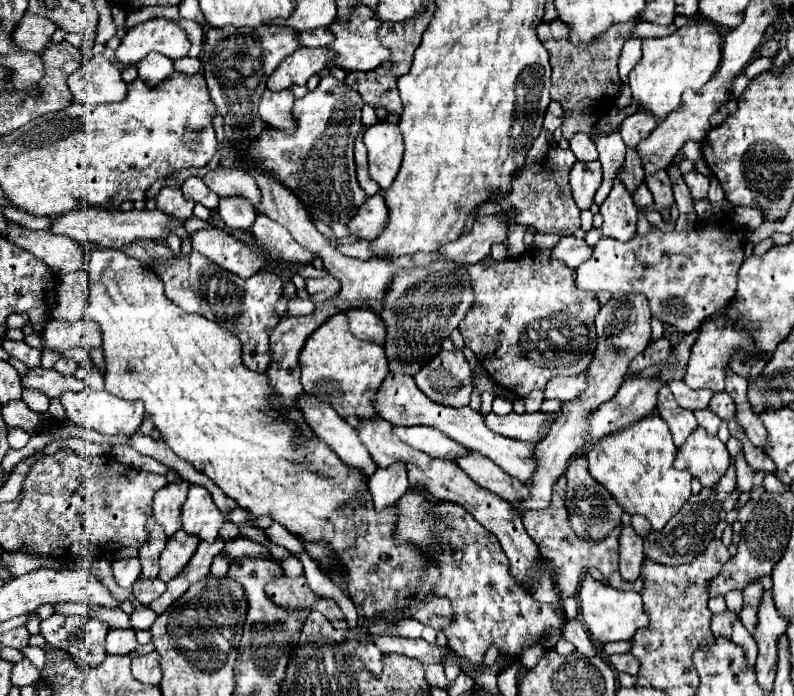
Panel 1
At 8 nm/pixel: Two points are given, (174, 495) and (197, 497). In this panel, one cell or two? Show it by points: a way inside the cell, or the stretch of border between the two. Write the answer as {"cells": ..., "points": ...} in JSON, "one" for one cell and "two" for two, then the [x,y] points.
{"cells":"two","points":[[181,528],[181,508],[184,504],[185,496],[187,496],[188,494],[188,489],[191,485]]}

